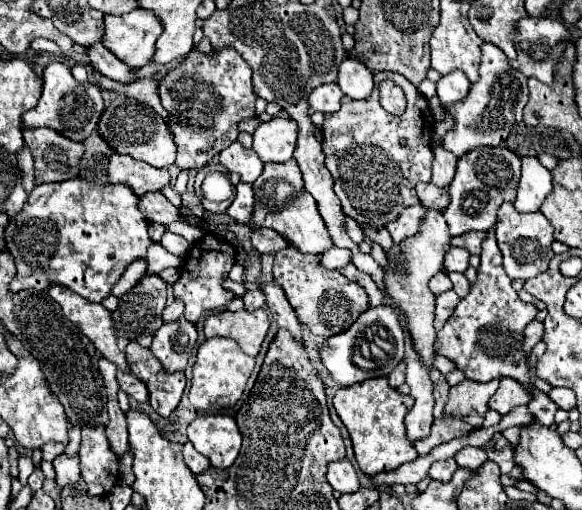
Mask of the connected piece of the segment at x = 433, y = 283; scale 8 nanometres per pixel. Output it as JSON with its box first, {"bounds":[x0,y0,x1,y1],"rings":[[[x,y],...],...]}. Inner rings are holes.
{"bounds":[429,273,453,295],"rings":[[[437,273],[437,275],[429,281],[429,287],[431,287],[431,291],[433,291],[435,295],[441,295],[443,291],[453,289],[453,283],[451,283],[451,279],[449,279],[447,273]]]}

